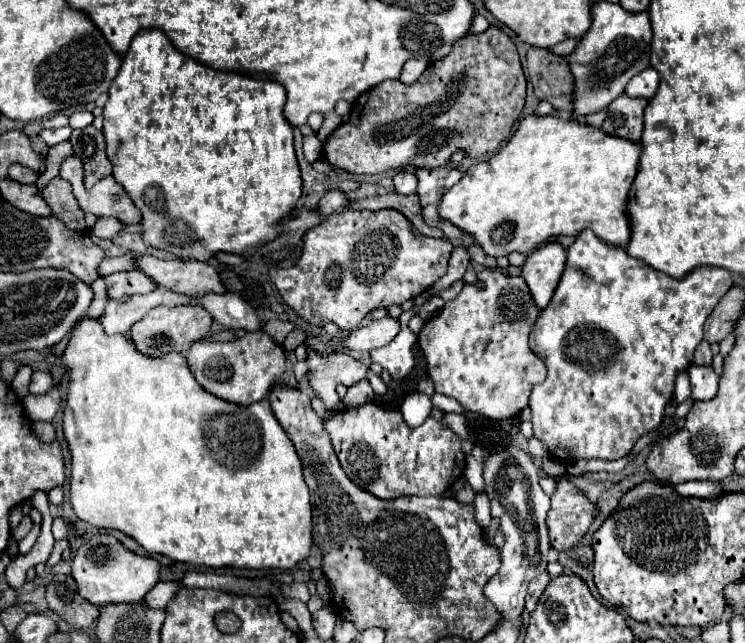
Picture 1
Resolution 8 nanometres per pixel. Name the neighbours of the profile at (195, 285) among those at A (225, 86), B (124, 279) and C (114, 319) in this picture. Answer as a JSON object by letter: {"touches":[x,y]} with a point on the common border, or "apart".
{"A":{"touches":[192,259]},"B":{"touches":[149,275]},"C":{"touches":[175,291]}}

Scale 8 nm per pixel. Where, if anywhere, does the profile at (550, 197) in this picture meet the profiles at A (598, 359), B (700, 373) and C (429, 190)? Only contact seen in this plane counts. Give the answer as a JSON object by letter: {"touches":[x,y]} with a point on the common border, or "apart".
{"A":{"touches":[599,237]},"B":"apart","C":{"touches":[450,189]}}

